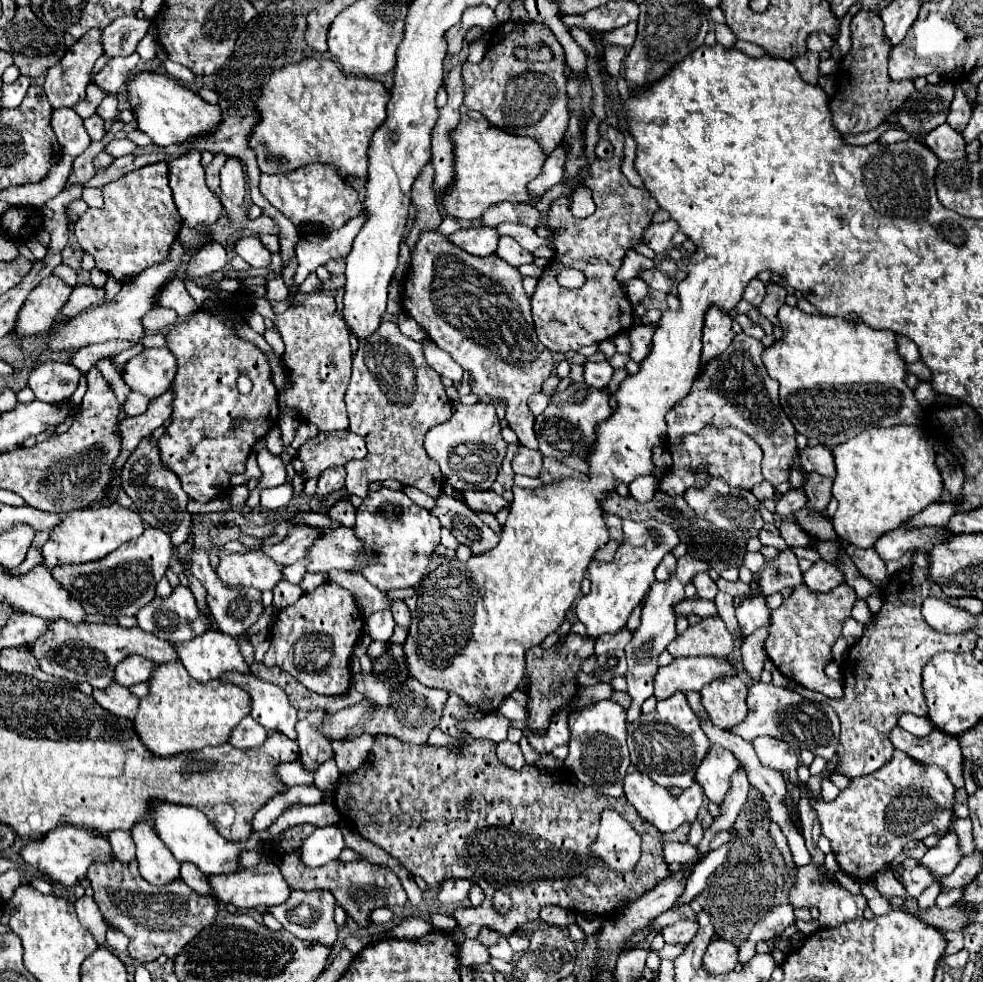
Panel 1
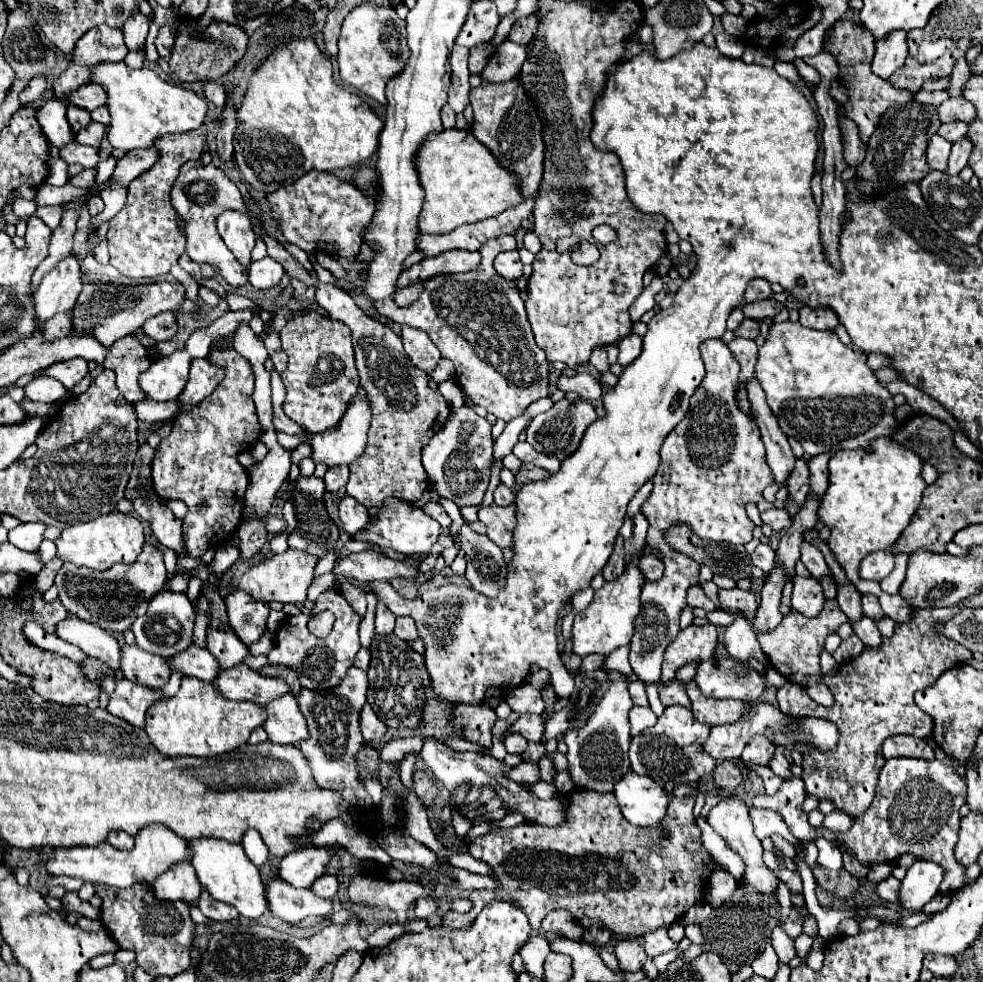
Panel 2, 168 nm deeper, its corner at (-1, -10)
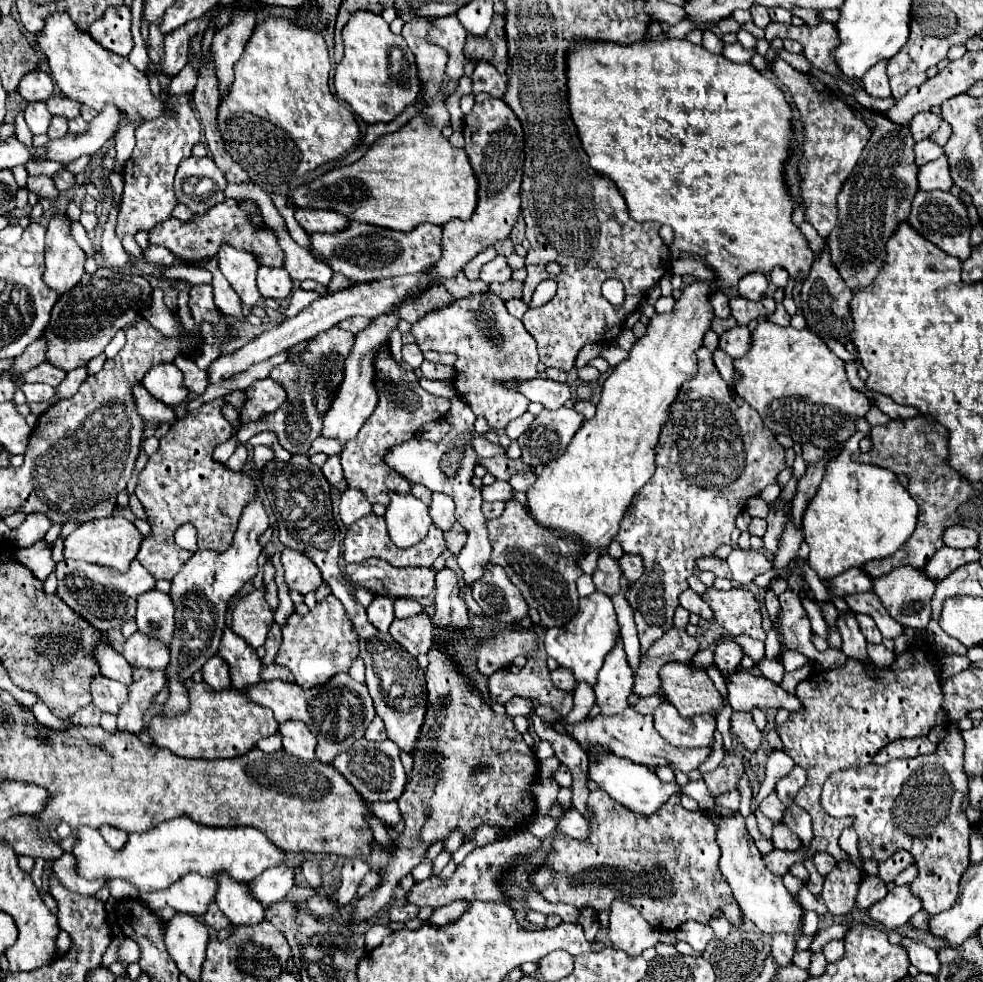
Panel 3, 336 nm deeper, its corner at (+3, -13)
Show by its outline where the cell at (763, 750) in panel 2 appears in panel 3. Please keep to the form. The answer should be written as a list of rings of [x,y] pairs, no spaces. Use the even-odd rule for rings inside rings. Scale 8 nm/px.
[[[733,712],[731,714],[731,732],[741,738],[741,742],[745,744],[747,750],[755,750],[763,740],[763,734],[755,726],[749,712]]]

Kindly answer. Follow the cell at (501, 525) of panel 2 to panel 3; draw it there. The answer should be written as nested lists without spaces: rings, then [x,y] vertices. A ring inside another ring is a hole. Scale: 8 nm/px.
[[[511,500],[507,502],[505,512],[499,518],[487,520],[487,528],[493,546],[491,562],[505,568],[509,580],[521,590],[527,604],[537,610],[545,628],[565,626],[565,622],[569,622],[579,608],[575,582],[583,574],[583,570],[577,562],[581,550],[575,546],[575,542],[539,526],[519,502]]]

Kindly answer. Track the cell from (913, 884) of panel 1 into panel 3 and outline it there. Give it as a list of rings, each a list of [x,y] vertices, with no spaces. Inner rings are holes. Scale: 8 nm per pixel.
[[[865,874],[859,882],[859,892],[857,892],[857,898],[855,898],[855,908],[859,910],[867,910],[869,906],[873,906],[875,902],[883,900],[887,894],[887,886],[885,882],[879,878],[879,876],[869,876]]]

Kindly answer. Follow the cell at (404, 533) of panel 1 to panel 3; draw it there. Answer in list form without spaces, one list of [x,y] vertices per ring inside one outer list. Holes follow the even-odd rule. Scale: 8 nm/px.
[[[393,492],[389,498],[391,502],[387,506],[385,520],[393,544],[399,548],[415,546],[427,536],[427,530],[433,522],[429,516],[429,508],[411,492],[409,494]]]

